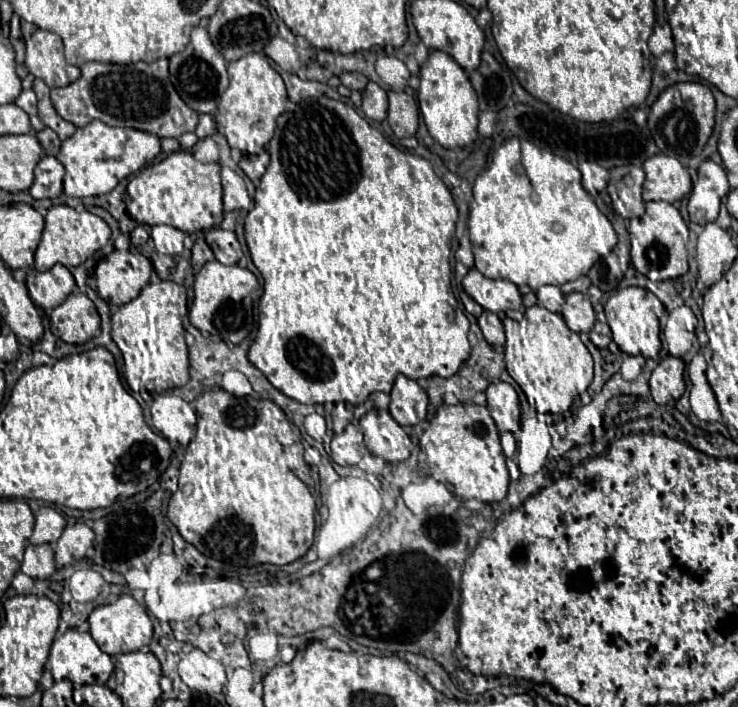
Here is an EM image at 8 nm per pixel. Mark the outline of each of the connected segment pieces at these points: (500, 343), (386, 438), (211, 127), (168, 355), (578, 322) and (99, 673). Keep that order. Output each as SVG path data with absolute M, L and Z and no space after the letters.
M484 311L484 313L478 317L478 325L480 325L486 341L488 341L492 347L504 347L504 327L502 327L502 321L498 319L496 313Z
M372 409L368 411L362 419L360 419L360 431L364 433L364 443L368 447L368 451L376 457L382 457L388 463L400 463L406 461L414 449L410 437L406 435L406 431L392 419L392 415L384 409Z
M200 115L200 121L198 121L198 127L196 127L194 133L196 133L200 139L214 135L214 133L216 133L216 121L214 121L214 117L212 117L212 115Z
M168 280L148 283L136 299L112 315L112 339L122 351L124 378L133 392L160 393L188 383L188 347L182 324L187 315L185 288Z
M584 293L566 295L566 305L562 309L562 317L574 333L590 333L594 327L594 321L596 321L592 303Z
M68 629L64 635L54 639L48 661L46 661L46 669L52 673L54 681L68 679L68 681L80 683L80 685L86 685L86 683L104 685L108 681L108 677L112 675L112 671L114 671L114 663L112 663L110 655L106 655L88 633Z

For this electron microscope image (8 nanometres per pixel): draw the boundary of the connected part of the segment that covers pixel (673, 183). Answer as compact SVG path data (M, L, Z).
M654 155L644 163L644 201L680 201L690 193L692 181L688 169L674 157Z

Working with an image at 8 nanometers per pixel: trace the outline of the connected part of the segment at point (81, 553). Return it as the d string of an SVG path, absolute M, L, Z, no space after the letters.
M84 523L68 525L56 543L56 563L64 567L84 559L92 543L94 543L94 531L90 531L88 525Z

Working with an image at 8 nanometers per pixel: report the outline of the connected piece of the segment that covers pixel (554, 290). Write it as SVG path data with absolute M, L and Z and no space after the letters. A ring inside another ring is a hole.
M544 285L544 287L536 289L536 297L538 297L538 305L542 305L548 311L560 313L562 303L564 303L564 295L562 295L562 291L558 287Z

